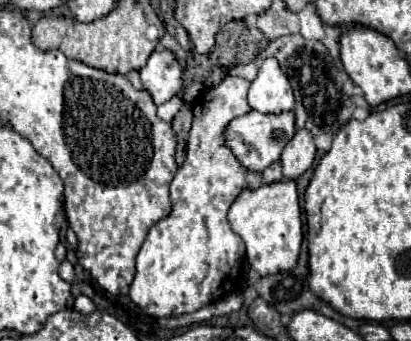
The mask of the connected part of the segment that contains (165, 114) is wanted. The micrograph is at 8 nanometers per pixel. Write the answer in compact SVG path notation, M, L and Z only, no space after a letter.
M174 96L172 100L168 100L168 102L164 102L164 104L158 106L158 118L164 120L164 122L172 122L174 116L178 114L180 106L182 106L182 100L178 96Z

